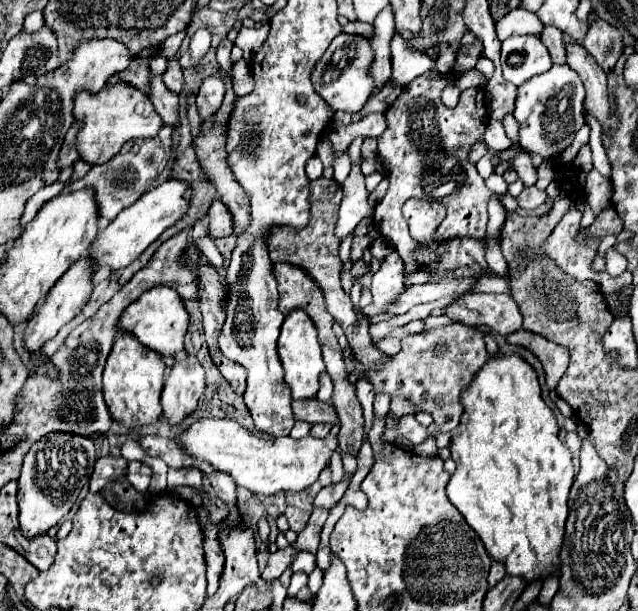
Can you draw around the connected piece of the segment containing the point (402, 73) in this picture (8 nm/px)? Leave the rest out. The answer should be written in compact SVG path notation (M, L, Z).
M399 34L391 40L391 62L395 86L407 86L413 78L435 68L435 62L427 54L405 50L405 40Z

